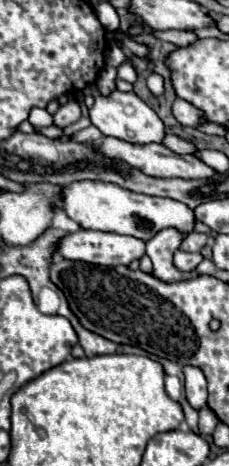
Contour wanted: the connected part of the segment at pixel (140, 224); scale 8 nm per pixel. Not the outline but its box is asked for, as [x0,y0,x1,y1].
[62,181,194,241]

